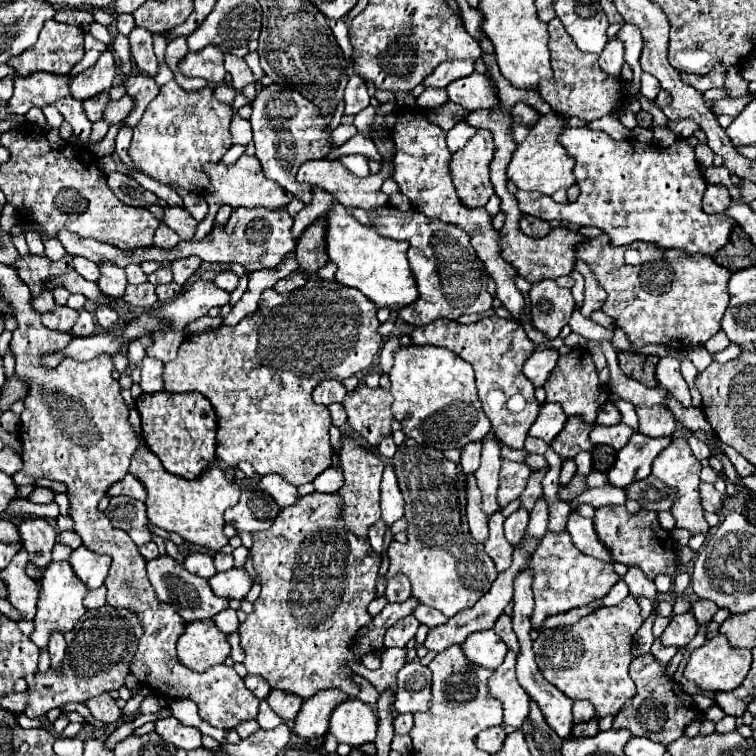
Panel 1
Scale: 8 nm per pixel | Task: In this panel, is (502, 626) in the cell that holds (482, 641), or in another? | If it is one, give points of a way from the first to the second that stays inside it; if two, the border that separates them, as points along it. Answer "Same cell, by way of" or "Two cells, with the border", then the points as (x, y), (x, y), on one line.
Two cells, with the border (492, 629), (498, 634), (498, 637), (501, 637), (503, 639), (503, 642), (505, 642), (505, 644), (508, 646), (508, 649)

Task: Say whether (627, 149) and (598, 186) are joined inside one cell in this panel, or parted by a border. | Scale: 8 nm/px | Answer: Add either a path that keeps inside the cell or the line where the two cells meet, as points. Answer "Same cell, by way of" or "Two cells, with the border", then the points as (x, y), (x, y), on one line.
Same cell, by way of (616, 159)

